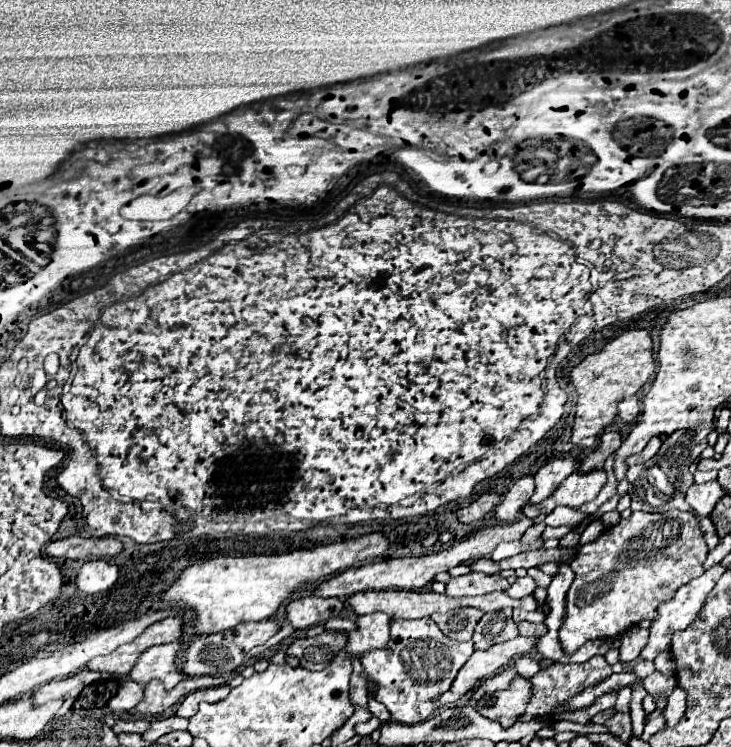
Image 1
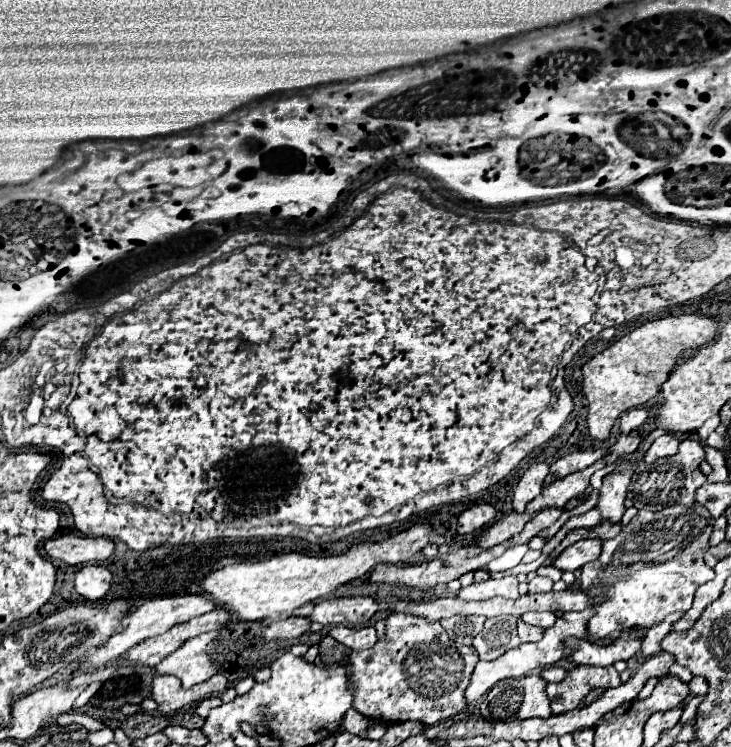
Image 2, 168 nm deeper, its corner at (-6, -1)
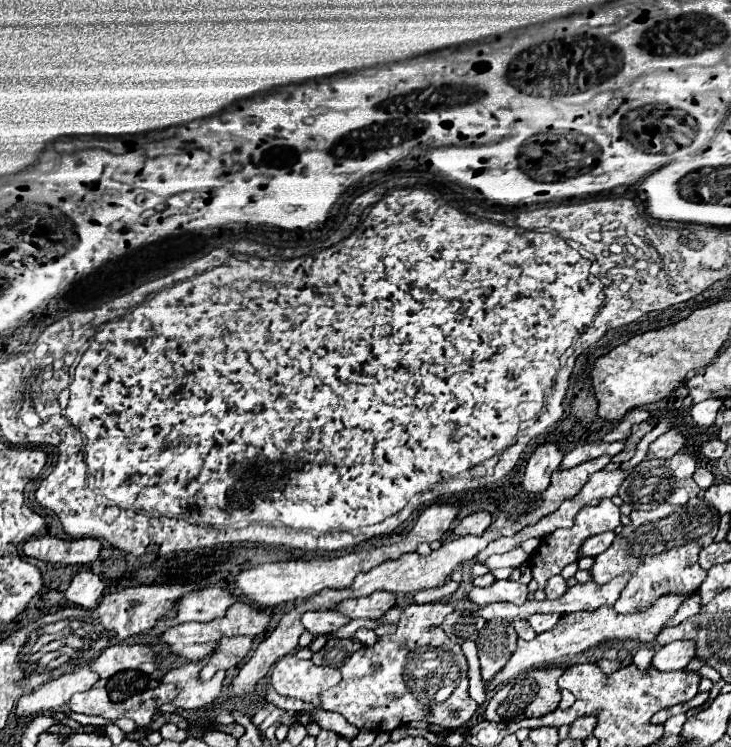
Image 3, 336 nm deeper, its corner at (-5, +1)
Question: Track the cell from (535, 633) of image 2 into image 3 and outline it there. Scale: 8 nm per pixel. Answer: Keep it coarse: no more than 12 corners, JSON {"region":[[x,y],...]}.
{"region":[[513,619],[513,629],[521,639],[533,639],[537,633],[525,619]]}

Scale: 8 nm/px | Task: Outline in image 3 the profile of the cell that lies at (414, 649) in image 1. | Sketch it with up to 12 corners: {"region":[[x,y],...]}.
{"region":[[449,603],[405,607],[397,631],[341,665],[321,709],[357,729],[463,727],[467,661]]}

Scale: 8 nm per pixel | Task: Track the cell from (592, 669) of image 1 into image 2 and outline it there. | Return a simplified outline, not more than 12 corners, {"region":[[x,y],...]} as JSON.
{"region":[[574,667],[560,683],[548,683],[552,713],[576,709],[588,691],[618,687],[608,667]]}

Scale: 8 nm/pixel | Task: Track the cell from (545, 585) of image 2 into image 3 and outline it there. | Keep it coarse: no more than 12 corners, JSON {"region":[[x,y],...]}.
{"region":[[561,575],[551,577],[547,599],[561,597],[567,591],[567,581]]}

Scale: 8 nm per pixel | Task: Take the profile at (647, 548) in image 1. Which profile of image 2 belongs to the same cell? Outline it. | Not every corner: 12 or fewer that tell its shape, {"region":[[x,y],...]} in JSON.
{"region":[[642,509],[580,591],[588,635],[686,613],[714,577],[708,509]]}

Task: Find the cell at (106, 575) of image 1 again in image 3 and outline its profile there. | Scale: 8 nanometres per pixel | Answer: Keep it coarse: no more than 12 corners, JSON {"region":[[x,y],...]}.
{"region":[[81,571],[65,597],[83,609],[93,609],[103,595],[103,581]]}

